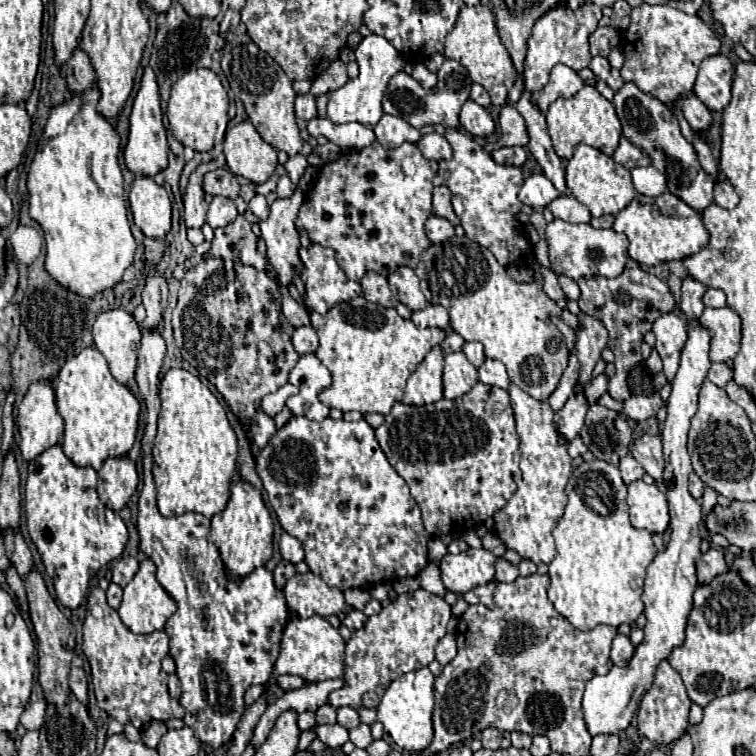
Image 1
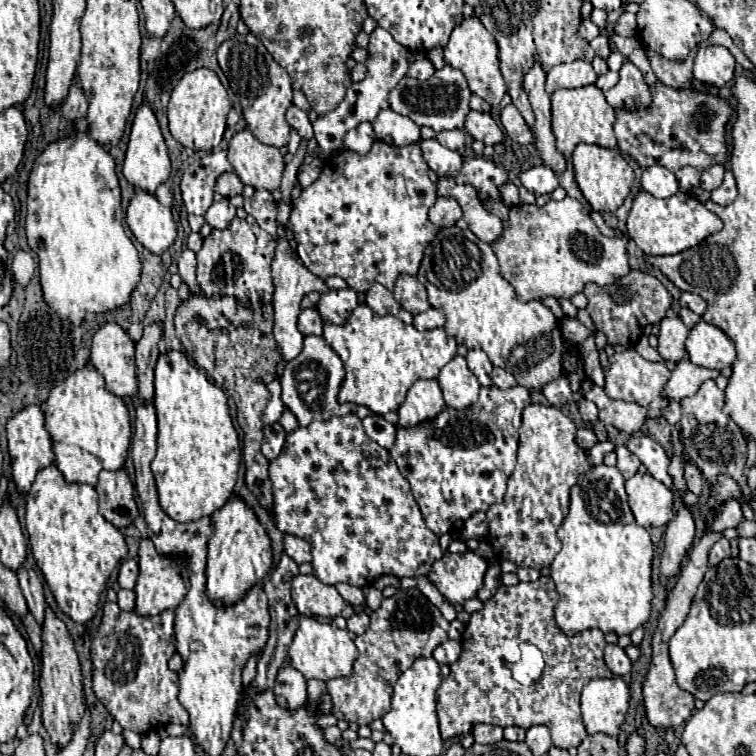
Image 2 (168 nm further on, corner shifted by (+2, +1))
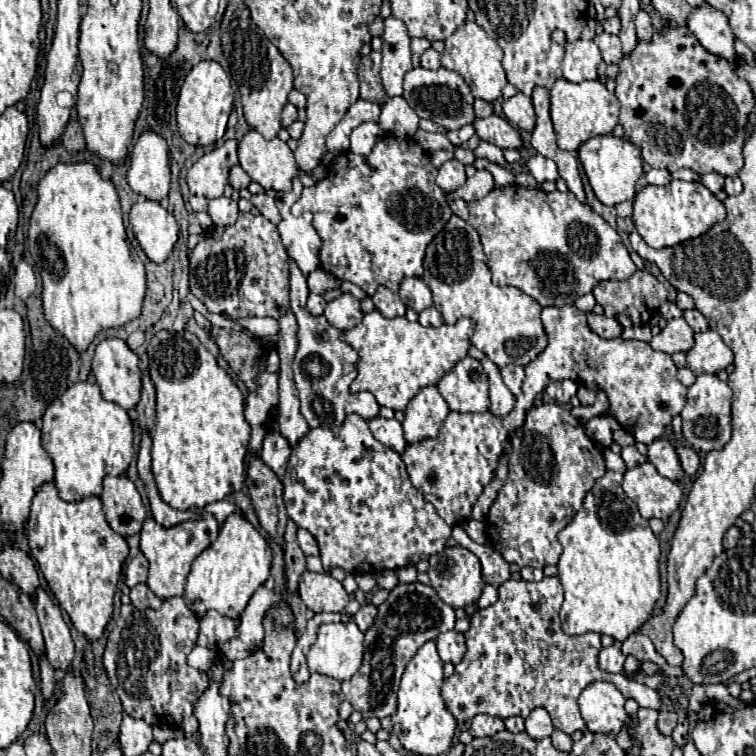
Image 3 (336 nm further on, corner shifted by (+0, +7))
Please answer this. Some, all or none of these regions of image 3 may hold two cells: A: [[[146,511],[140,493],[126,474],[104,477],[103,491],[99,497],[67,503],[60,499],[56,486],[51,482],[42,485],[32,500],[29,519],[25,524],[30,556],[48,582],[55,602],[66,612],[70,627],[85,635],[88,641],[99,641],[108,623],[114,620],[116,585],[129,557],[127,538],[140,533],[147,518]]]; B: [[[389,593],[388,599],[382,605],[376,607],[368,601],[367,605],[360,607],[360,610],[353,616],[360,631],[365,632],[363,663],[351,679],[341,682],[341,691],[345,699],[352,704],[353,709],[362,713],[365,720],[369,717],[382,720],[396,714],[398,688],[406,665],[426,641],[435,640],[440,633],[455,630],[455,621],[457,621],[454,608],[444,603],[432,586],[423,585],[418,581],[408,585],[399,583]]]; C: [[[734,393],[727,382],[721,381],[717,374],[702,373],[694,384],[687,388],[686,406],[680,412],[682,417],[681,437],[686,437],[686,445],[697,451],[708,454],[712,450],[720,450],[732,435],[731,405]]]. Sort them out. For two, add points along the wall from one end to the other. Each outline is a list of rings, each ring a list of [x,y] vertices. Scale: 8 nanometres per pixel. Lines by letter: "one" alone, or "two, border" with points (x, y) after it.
A: two, border (99, 497), (106, 522), (116, 532), (126, 538)
B: two, border (377, 607), (375, 619), (365, 632)
C: one

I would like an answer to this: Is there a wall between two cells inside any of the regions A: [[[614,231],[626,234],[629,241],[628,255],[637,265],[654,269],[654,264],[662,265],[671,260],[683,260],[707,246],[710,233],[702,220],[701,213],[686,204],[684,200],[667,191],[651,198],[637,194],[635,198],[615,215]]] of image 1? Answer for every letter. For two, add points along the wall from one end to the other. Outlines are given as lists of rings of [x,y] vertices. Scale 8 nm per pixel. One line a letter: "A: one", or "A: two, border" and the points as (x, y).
A: one

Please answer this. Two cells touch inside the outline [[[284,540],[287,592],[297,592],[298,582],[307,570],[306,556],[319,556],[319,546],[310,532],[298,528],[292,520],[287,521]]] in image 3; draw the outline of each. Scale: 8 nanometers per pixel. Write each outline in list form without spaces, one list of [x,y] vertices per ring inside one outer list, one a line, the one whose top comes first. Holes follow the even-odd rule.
[[[287,521],[284,535],[285,547],[283,549],[287,592],[297,592],[298,582],[301,581],[304,571],[307,570],[306,556],[304,556],[298,543],[297,531],[298,527],[294,521]]]
[[[298,528],[297,539],[304,556],[319,556],[318,543],[310,532],[306,531],[306,529]]]

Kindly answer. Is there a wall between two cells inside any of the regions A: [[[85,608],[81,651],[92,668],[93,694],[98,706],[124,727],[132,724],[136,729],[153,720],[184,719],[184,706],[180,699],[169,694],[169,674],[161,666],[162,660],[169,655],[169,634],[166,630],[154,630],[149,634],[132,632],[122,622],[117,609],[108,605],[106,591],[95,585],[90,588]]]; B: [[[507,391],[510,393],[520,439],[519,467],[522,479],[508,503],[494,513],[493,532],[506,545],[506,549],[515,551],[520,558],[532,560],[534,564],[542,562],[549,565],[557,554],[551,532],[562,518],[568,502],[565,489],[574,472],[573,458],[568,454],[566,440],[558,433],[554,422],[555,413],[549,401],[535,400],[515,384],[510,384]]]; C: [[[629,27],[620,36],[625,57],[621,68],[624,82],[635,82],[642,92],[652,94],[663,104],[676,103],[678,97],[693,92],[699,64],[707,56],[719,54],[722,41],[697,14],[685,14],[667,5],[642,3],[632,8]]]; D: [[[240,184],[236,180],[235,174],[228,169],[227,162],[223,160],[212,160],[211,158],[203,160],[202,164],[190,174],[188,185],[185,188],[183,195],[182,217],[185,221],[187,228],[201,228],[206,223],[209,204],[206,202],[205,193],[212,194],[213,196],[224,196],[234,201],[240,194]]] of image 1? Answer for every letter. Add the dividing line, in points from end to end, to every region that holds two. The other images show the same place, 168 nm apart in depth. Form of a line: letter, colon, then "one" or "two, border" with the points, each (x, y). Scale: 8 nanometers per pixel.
A: one
B: one
C: one
D: two, border (227, 169), (213, 169), (203, 176), (202, 188), (205, 192)

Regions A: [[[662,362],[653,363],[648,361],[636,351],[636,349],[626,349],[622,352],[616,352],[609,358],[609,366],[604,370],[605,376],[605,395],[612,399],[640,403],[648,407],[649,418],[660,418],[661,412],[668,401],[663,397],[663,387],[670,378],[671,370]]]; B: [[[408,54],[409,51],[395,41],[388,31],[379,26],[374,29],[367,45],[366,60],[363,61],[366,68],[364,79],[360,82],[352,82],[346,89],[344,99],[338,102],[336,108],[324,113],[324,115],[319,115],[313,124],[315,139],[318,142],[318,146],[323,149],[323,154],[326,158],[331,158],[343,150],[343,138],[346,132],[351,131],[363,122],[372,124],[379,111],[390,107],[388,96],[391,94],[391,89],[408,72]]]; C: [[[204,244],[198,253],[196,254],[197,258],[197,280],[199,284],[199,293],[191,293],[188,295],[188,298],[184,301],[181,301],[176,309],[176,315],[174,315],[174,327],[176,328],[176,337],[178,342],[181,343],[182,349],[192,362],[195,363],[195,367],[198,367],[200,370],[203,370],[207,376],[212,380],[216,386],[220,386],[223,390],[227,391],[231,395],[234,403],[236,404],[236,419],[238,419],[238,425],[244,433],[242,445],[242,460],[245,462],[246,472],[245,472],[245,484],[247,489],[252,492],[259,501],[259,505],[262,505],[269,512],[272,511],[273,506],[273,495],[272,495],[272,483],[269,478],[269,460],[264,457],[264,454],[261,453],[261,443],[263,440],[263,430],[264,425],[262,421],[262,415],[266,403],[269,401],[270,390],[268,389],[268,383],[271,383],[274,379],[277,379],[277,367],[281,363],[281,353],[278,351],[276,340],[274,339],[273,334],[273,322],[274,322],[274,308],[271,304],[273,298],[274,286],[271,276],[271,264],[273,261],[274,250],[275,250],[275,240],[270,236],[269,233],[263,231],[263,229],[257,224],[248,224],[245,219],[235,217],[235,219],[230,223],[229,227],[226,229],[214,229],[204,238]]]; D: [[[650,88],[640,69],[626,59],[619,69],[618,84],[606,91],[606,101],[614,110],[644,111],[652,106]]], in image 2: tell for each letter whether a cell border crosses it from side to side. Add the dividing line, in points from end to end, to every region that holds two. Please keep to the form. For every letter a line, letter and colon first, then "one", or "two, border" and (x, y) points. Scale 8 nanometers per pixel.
A: one
B: one
C: two, border (200, 291), (205, 294), (231, 294), (241, 302), (270, 303)
D: one

